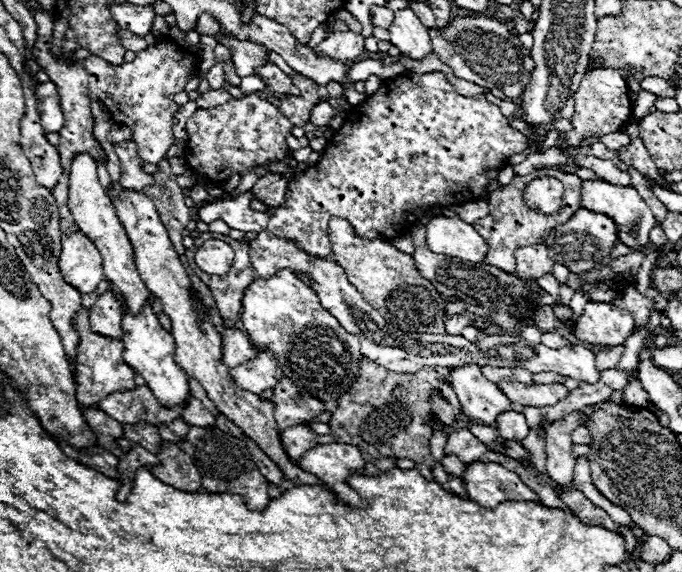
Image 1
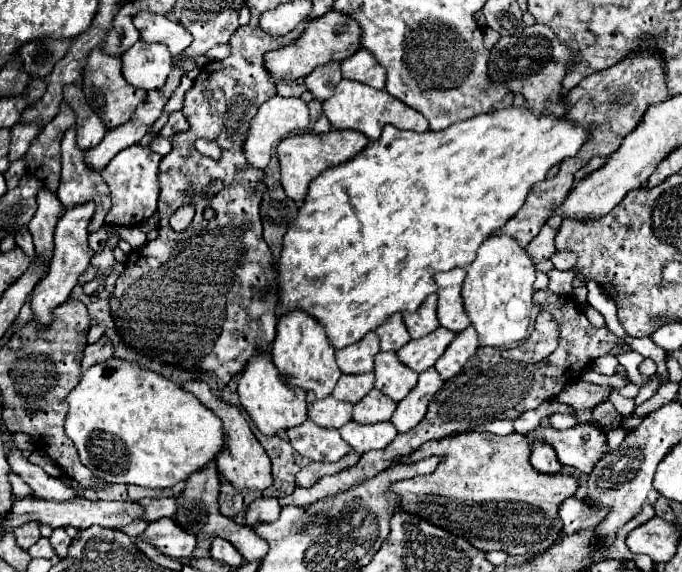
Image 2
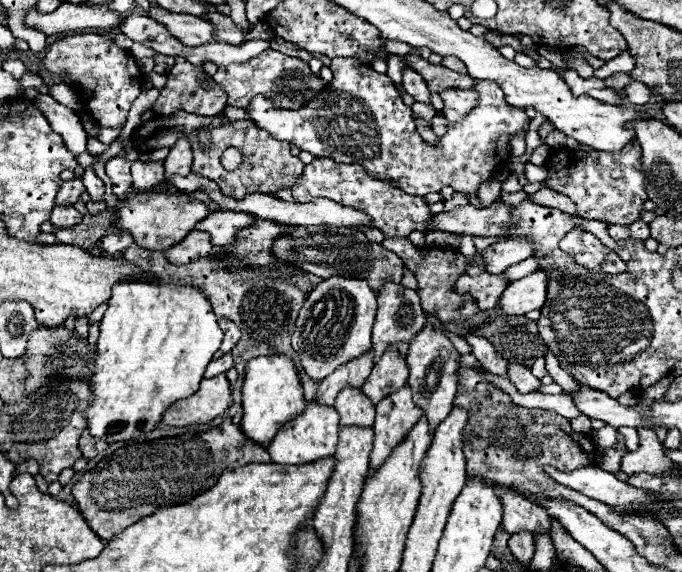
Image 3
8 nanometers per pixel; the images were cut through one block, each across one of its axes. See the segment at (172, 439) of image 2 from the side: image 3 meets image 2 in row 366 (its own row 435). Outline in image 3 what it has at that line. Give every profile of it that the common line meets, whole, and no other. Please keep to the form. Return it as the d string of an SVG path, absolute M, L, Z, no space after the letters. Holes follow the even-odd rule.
M176 280L150 282L120 282L112 288L108 310L100 320L98 358L94 362L94 374L90 380L92 402L84 412L88 420L88 432L106 444L136 440L158 428L164 412L180 398L188 398L198 392L204 370L220 348L222 330L216 322L210 300L198 286L186 286Z

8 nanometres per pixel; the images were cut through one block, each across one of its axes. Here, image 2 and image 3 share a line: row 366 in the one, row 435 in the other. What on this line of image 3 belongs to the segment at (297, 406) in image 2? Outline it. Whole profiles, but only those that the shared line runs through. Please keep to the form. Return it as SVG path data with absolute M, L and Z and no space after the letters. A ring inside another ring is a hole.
M260 356L252 358L246 366L246 378L242 386L242 432L256 440L260 446L268 446L276 432L290 420L294 420L300 412L304 412L306 400L302 392L302 384L298 380L296 366L286 356Z

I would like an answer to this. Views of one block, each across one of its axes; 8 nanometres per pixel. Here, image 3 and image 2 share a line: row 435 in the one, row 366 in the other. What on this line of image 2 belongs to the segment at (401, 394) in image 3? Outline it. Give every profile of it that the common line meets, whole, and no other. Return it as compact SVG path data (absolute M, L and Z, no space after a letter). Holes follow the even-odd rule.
M378 352L374 374L376 374L374 386L396 402L400 402L418 382L418 374L410 370L406 364L402 364L396 352Z

